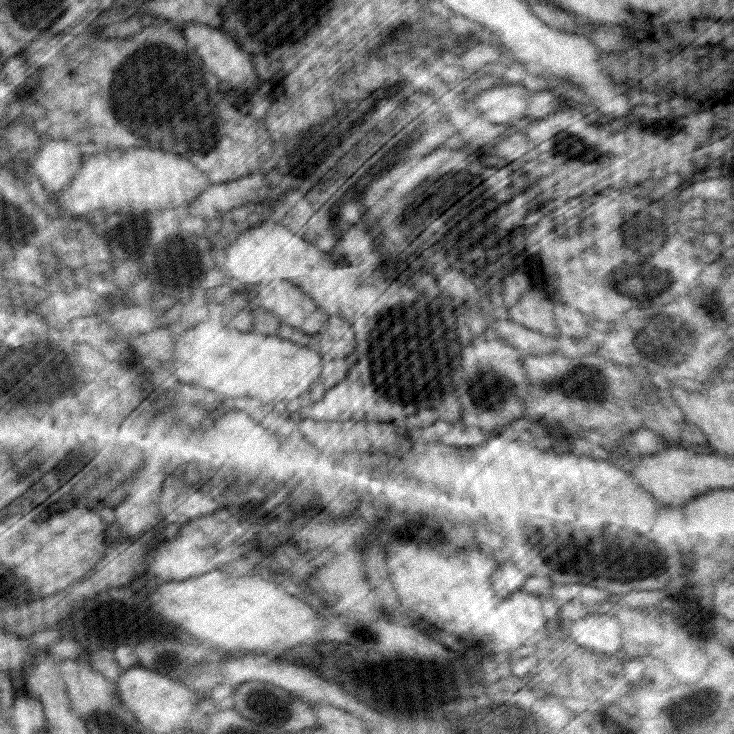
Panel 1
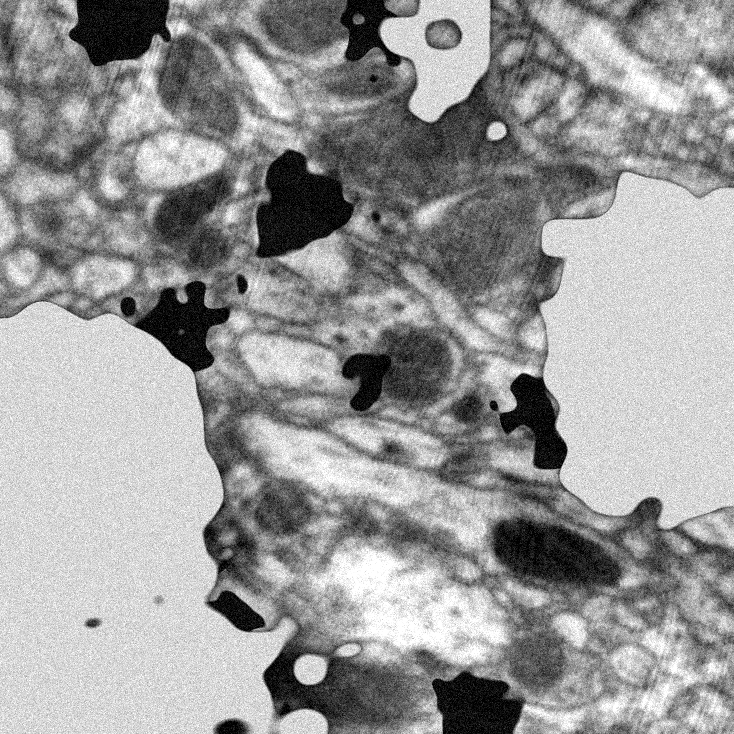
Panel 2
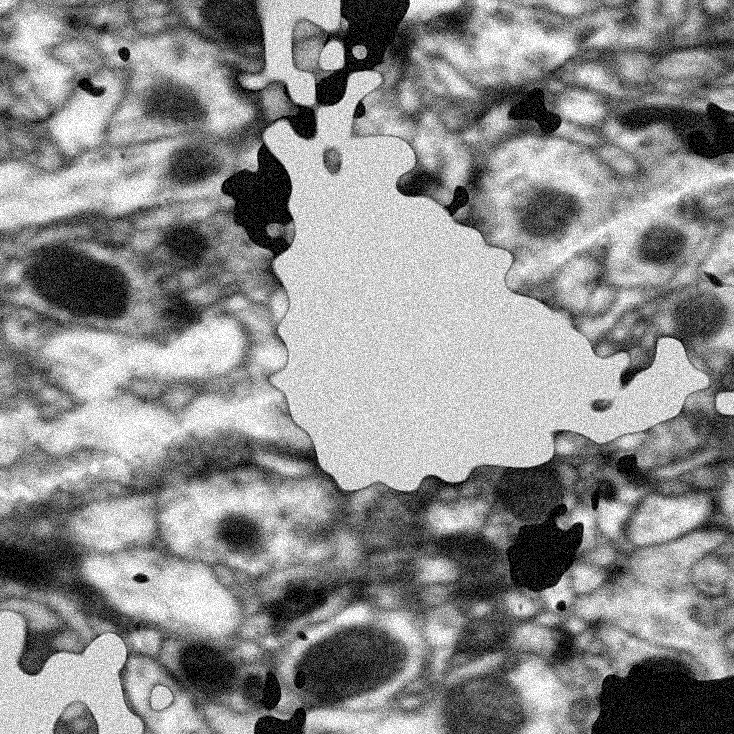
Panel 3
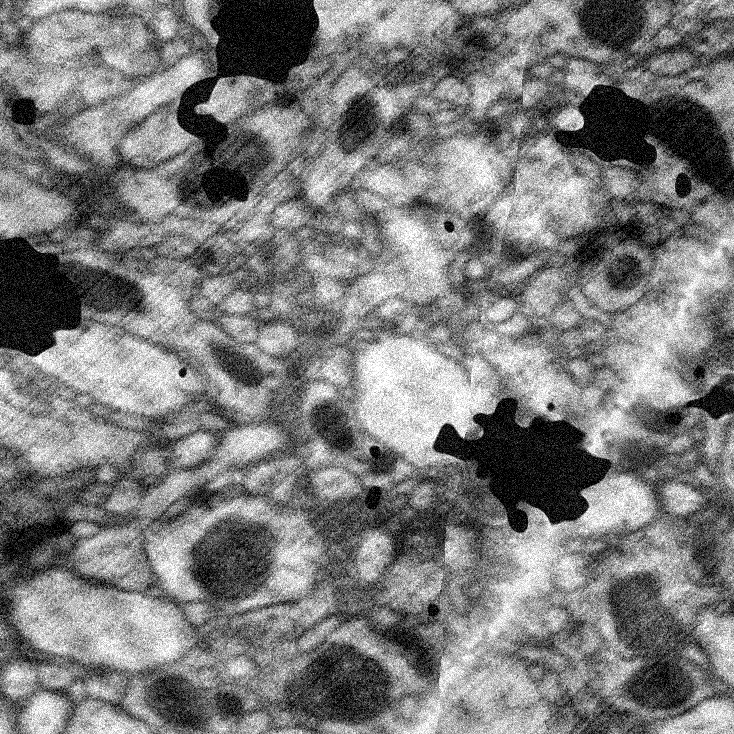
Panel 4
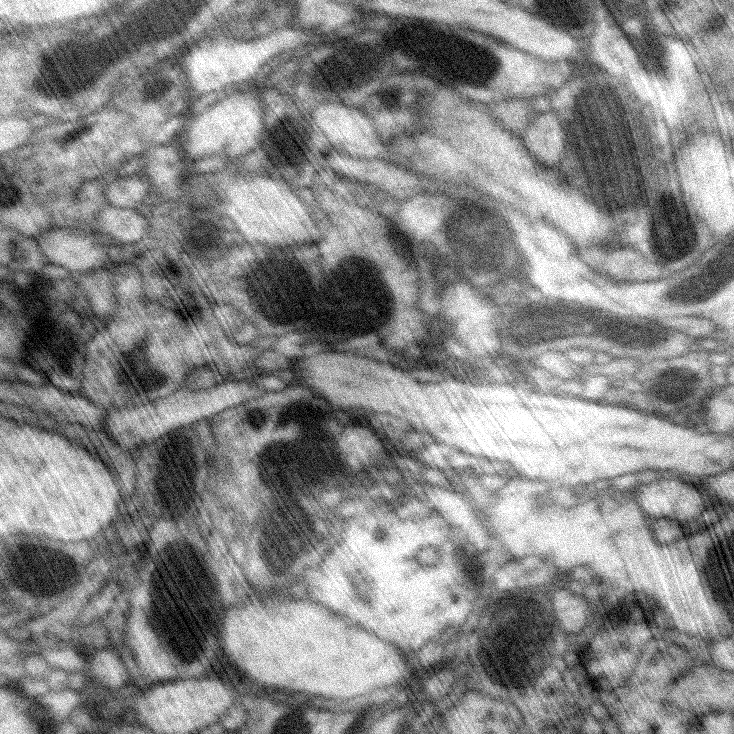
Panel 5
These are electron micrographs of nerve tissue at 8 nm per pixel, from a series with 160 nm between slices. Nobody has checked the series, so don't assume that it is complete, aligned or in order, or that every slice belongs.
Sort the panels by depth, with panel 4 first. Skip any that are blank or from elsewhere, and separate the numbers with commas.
4, 3, 1, 2, 5

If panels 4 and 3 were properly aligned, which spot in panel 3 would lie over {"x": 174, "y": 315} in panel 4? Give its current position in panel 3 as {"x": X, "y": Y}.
{"x": 153, "y": 304}

